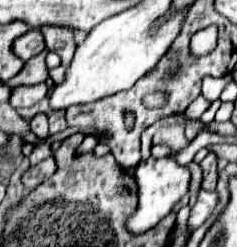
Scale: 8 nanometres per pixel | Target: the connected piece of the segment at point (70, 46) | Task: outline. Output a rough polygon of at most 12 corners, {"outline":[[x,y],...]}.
{"outline":[[54,25],[38,29],[48,51],[60,55],[62,65],[50,71],[58,85],[74,57],[72,29]]}

